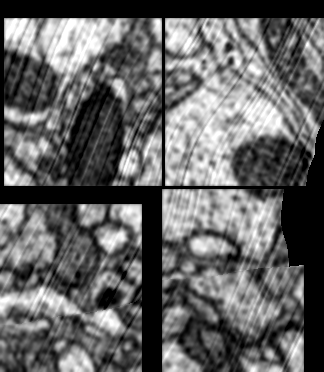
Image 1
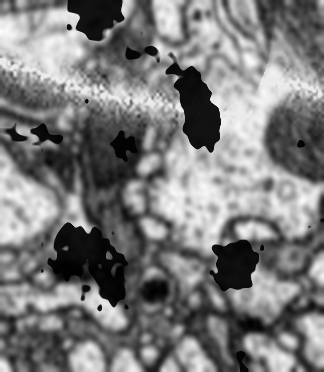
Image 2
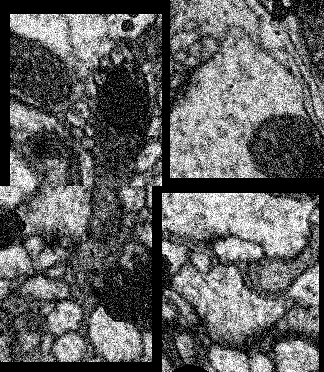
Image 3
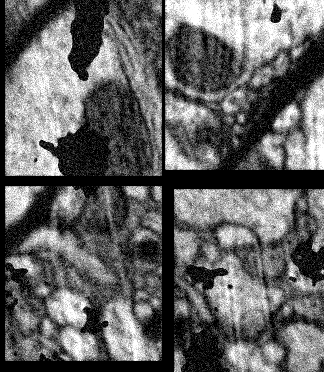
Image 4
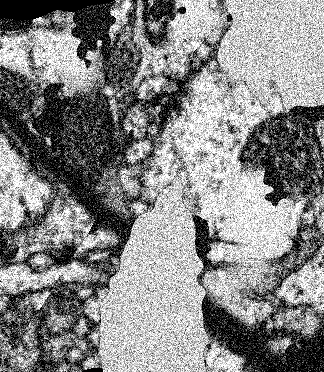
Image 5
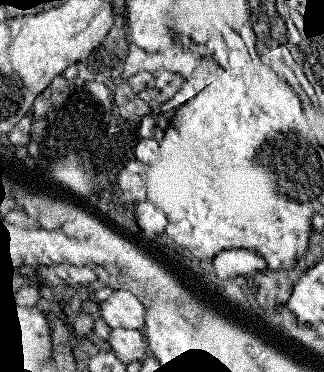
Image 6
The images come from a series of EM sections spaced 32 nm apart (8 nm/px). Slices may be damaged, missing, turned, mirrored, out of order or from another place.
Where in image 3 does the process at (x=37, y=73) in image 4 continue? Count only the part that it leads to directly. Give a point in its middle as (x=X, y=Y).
(x=240, y=146)

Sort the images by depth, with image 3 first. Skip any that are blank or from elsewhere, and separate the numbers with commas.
3, 5, 4, 2, 6, 1

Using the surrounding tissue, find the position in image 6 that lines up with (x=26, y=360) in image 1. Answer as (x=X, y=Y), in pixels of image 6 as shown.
(x=69, y=310)

